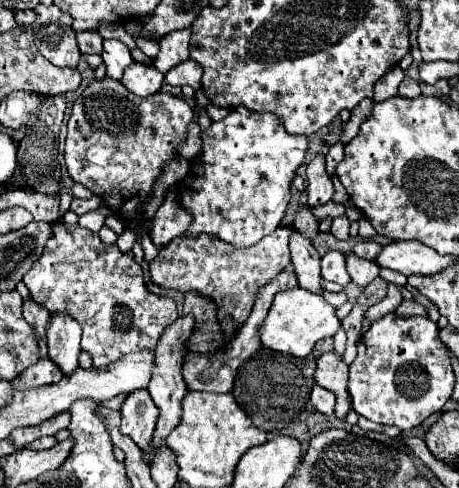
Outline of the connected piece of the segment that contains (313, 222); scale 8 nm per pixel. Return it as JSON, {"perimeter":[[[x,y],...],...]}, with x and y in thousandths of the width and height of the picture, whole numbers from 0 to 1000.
{"perimeter":[[[649,426],[645,451],[641,451],[641,467],[649,467],[649,475],[658,475],[658,484],[667,484],[671,492],[680,492],[693,480],[693,451],[680,443],[680,426]]]}

